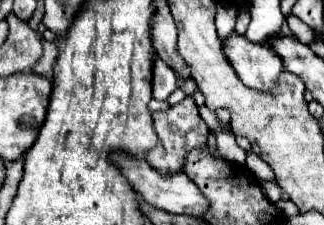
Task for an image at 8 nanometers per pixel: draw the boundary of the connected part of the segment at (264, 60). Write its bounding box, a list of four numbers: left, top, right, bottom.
[223,32,283,90]

